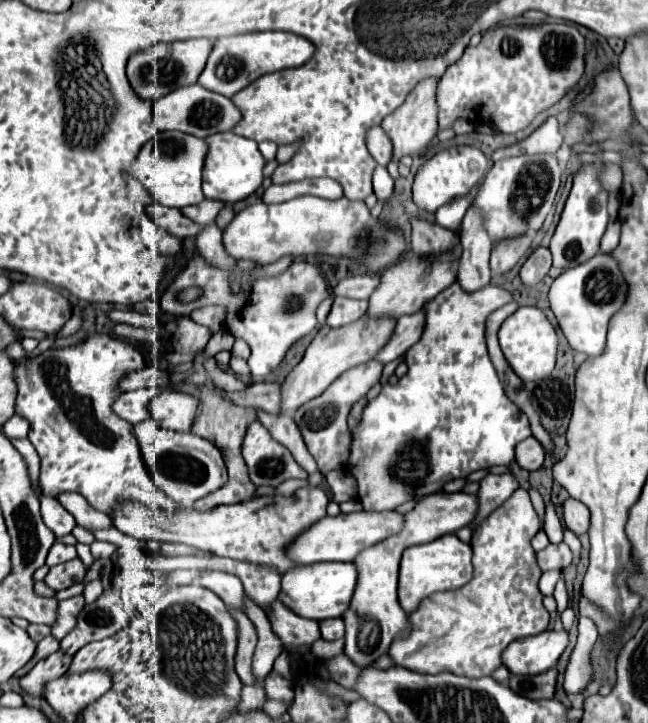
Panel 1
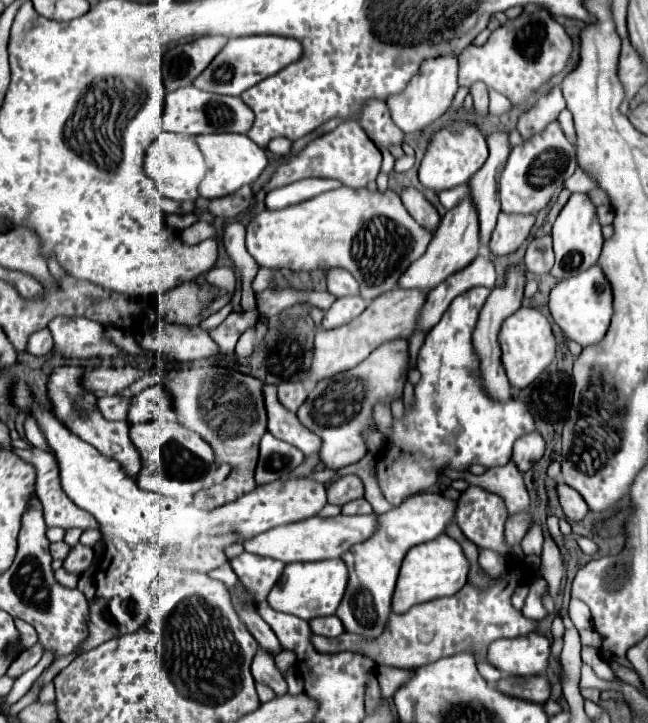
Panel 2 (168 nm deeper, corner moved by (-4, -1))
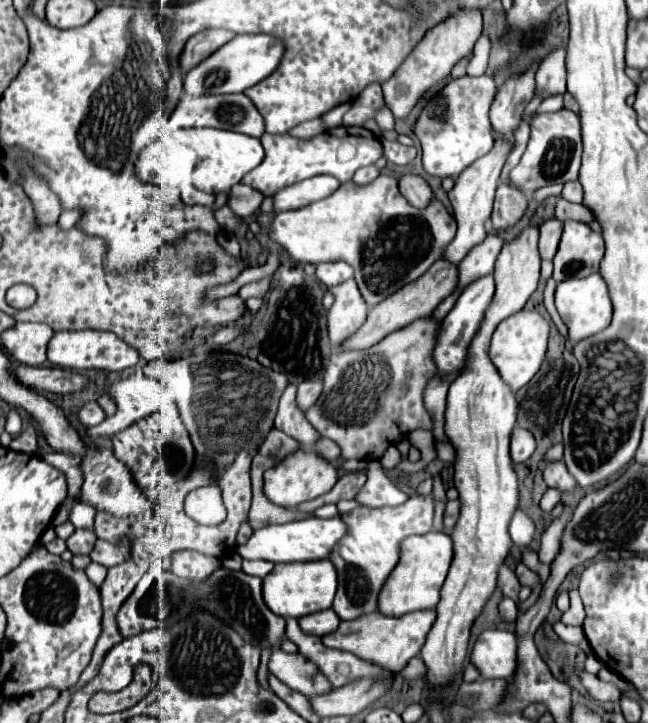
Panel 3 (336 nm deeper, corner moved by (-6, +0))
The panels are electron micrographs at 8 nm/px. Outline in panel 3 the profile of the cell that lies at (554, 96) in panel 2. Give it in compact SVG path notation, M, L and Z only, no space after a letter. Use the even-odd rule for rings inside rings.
M564 49L552 51L536 71L536 95L542 99L566 93L566 67Z

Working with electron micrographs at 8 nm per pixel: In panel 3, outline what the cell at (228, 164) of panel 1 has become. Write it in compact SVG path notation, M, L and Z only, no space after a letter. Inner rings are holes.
M192 129L192 133L184 135L194 137L194 151L198 151L200 155L200 165L194 171L194 187L206 193L228 193L236 183L242 181L246 173L250 173L264 161L260 139L254 139L250 135L218 129Z

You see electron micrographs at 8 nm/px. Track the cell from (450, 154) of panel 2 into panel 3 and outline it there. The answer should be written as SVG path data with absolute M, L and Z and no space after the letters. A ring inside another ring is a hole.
M462 77L450 81L440 95L436 95L422 111L416 123L416 137L422 143L424 171L432 177L456 179L468 165L490 153L494 147L494 135L488 121L488 109L496 95L492 77Z

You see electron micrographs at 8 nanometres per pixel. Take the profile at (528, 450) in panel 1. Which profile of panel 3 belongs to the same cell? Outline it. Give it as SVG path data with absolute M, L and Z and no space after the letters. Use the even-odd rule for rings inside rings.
M516 427L510 439L510 455L514 463L524 463L526 459L532 457L532 453L536 451L536 441L534 435L522 427Z

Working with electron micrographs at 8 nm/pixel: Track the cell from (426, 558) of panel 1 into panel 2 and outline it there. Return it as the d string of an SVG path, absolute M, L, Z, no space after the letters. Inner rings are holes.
M440 534L434 540L412 546L404 556L404 562L398 574L396 590L392 596L392 612L404 614L416 604L424 604L444 596L454 596L466 584L468 570L470 570L470 564L462 552L462 546L448 534Z

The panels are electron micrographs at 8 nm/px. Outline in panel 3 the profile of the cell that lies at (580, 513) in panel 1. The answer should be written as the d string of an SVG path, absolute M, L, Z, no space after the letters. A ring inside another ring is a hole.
M562 461L546 465L544 481L548 487L558 489L562 493L574 493L576 491L576 481L574 481L574 477L570 477L570 473Z

